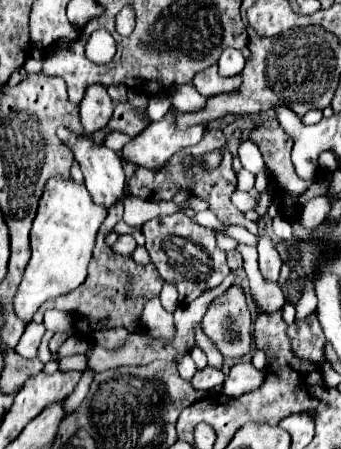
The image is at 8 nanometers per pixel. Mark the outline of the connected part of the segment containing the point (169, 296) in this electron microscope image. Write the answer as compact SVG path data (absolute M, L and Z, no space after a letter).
M168 281L164 283L162 293L160 293L160 299L162 299L162 305L164 305L166 311L170 311L170 313L176 311L176 307L178 307L178 293L174 291L174 285L172 283L168 283Z

